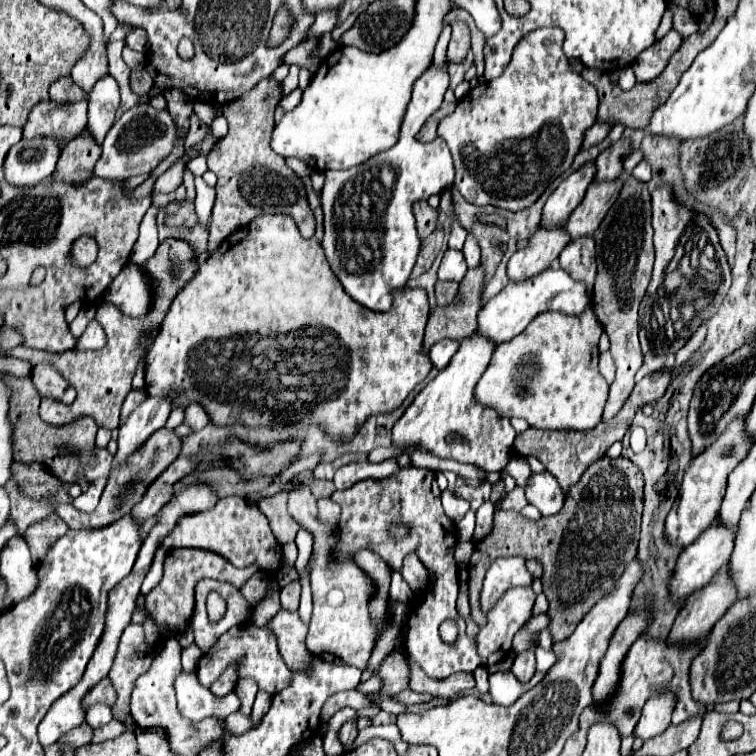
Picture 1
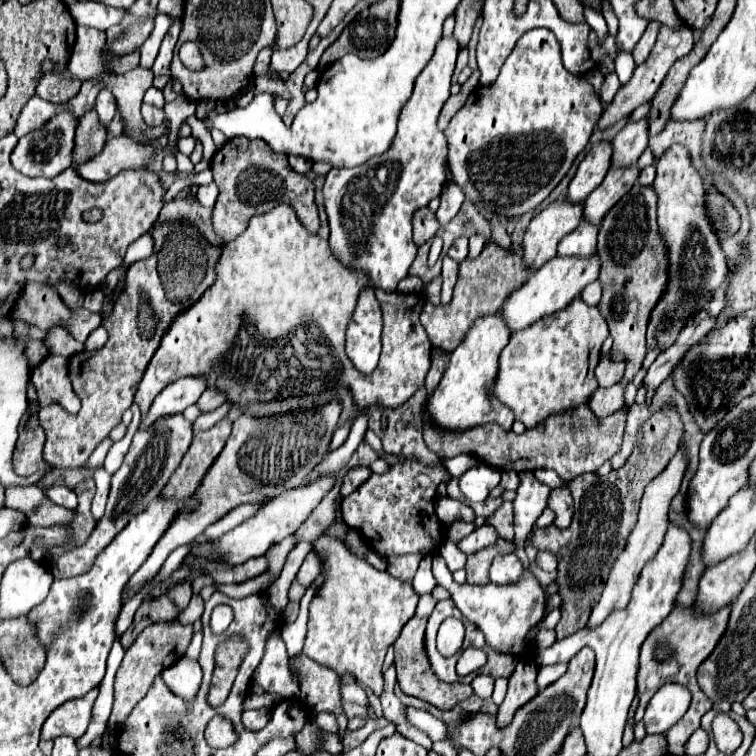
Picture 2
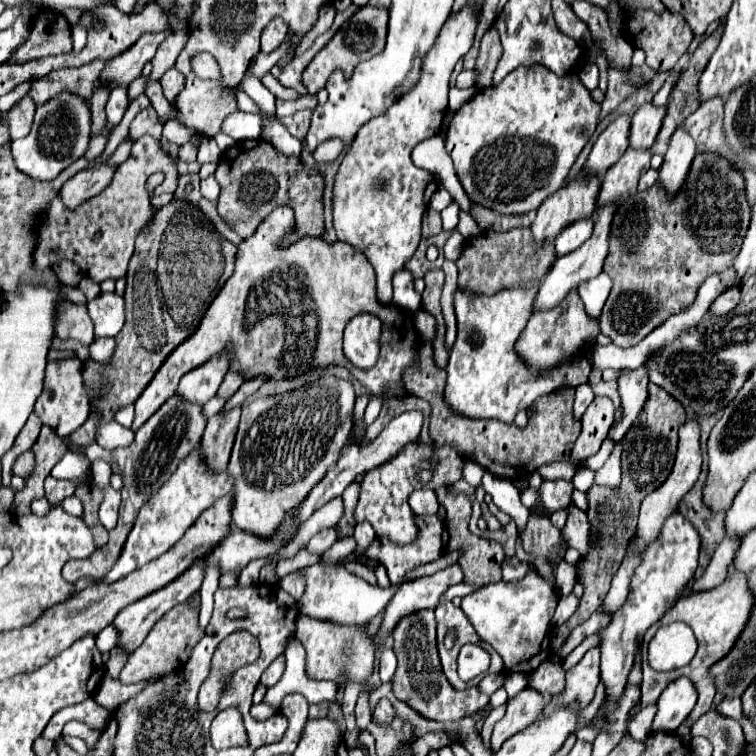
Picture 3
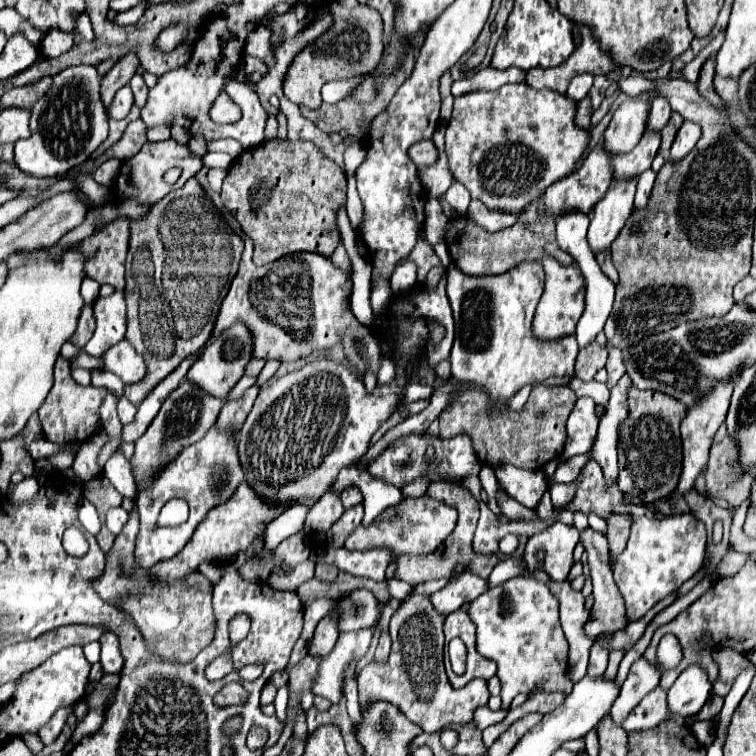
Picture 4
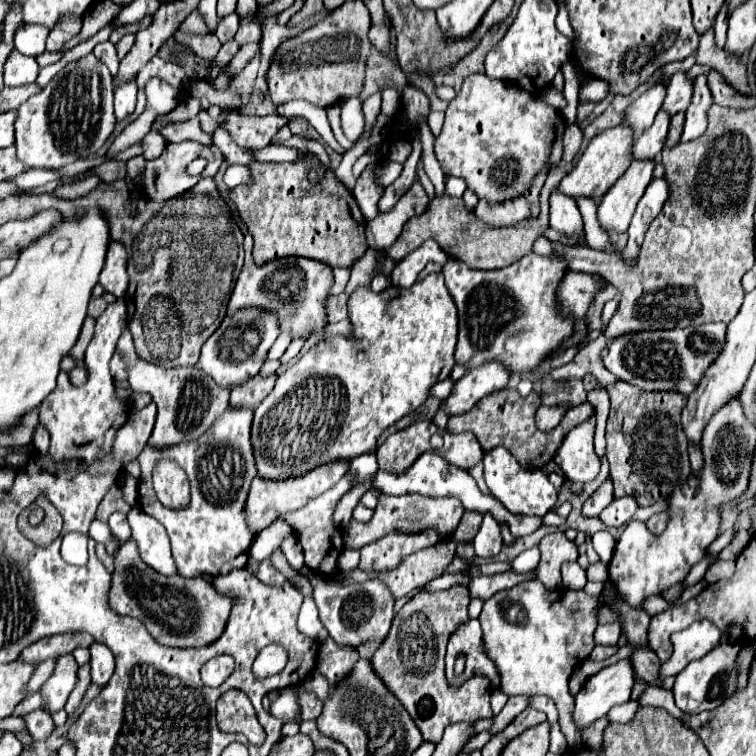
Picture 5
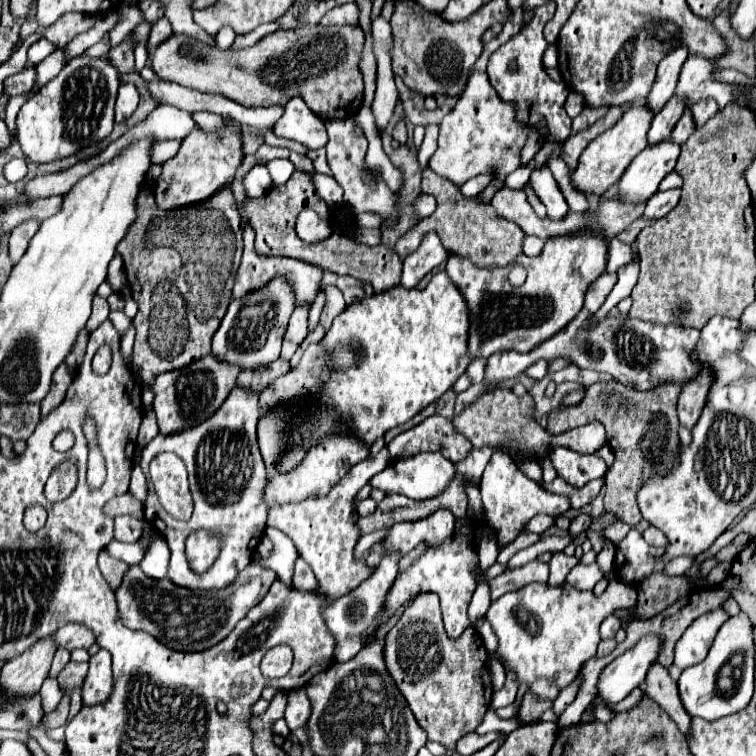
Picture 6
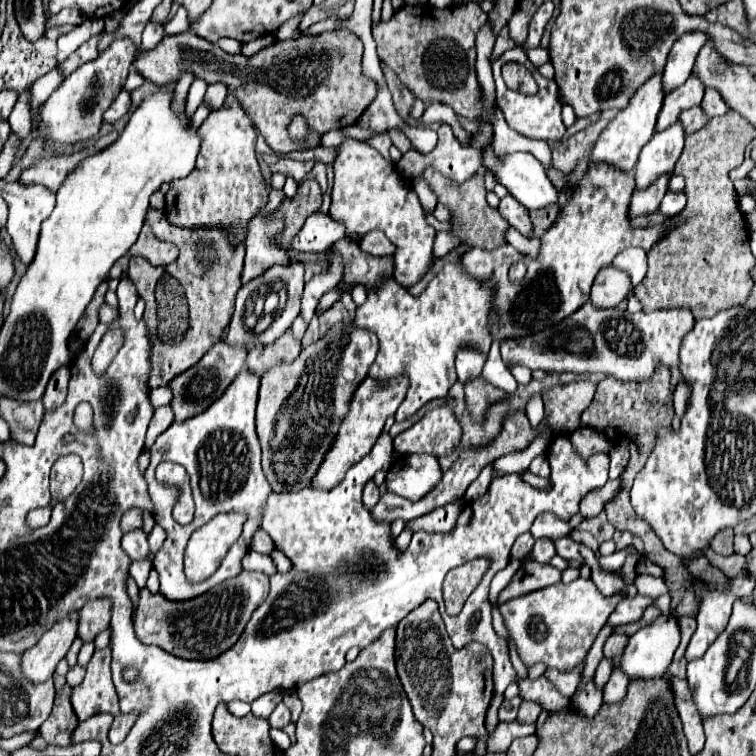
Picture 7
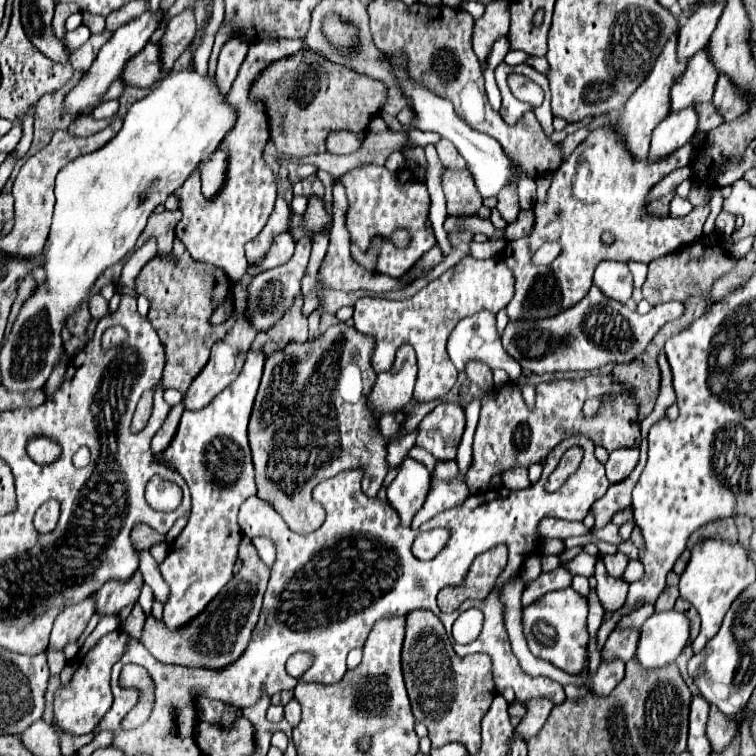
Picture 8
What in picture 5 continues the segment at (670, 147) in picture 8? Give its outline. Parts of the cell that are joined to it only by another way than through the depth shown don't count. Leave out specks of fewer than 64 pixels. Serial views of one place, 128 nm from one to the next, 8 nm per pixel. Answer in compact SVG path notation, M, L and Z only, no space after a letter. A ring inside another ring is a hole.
M632 160L628 170L604 194L598 204L598 222L606 232L626 232L636 204L652 180L654 160Z

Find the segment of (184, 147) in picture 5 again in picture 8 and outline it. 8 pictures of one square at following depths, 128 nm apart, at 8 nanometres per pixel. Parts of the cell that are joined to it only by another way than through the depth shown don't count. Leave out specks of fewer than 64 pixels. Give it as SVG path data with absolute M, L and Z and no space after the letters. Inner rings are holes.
M290 38L260 40L248 48L248 54L238 70L238 76L230 92L226 94L228 104L236 110L236 122L218 146L218 150L226 150L228 154L226 178L222 188L212 200L208 200L200 190L200 172L196 170L174 192L174 196L178 198L178 208L182 212L182 220L176 224L176 236L186 244L192 258L224 268L224 272L228 272L228 276L232 276L232 280L236 282L240 282L240 278L248 270L244 244L264 228L268 216L274 210L274 200L276 200L276 178L272 176L272 170L262 160L262 150L270 138L268 122L264 116L264 106L248 98L248 88L256 78L256 72L260 72L260 68L268 66L272 60L290 56L300 48L306 48L306 42L290 40Z

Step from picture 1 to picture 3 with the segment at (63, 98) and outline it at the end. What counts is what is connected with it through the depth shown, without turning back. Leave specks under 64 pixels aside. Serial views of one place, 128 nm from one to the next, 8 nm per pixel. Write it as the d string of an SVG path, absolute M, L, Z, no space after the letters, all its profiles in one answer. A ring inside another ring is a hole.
M92 60L78 68L62 68L46 74L44 78L36 80L28 92L36 106L46 104L54 96L62 92L72 92L74 96L80 96L82 100L90 100L94 92L94 82L100 70L104 68L102 60Z

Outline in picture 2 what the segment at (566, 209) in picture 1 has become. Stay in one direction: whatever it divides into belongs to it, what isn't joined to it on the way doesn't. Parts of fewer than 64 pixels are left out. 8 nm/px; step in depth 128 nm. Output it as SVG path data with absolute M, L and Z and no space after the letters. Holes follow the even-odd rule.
M600 142L590 148L590 152L586 154L586 158L580 162L576 170L576 176L568 184L566 190L568 202L580 204L594 188L598 188L598 184L604 180L610 168L610 154L612 154L610 142Z

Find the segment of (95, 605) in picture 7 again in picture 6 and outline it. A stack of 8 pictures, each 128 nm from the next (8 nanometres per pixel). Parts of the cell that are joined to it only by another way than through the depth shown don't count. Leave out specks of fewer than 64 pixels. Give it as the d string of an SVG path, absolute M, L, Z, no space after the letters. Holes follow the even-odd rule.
M68 624L64 628L58 628L52 634L52 640L58 648L66 648L66 650L76 650L76 648L90 648L94 644L94 636L92 632L88 632L84 626L80 624Z

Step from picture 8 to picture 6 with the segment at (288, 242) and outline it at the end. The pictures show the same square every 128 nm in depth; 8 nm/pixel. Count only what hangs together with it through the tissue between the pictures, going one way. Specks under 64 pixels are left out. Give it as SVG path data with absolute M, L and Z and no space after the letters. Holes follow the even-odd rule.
M304 210L298 216L296 232L298 232L300 238L304 238L308 242L316 242L316 240L322 240L328 234L328 224L324 224L324 220L320 220L320 216L316 212Z

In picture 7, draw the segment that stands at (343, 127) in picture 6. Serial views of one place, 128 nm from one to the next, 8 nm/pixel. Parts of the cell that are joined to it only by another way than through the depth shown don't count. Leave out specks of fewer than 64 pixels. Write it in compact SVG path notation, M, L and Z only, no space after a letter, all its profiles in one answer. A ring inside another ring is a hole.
M346 136L336 148L334 158L334 188L332 188L332 216L340 216L348 224L348 238L358 240L366 232L381 230L390 242L398 246L394 254L394 278L404 288L420 282L434 264L436 230L426 224L422 204L414 188L396 172L396 166L386 162L376 148L364 140Z

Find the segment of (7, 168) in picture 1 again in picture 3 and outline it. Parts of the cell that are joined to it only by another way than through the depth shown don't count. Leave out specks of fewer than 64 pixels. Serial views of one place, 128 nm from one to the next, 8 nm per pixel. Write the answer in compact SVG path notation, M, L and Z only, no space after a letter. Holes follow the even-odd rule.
M60 94L36 110L30 134L26 138L12 142L12 156L20 172L38 180L54 180L64 168L68 168L68 164L72 164L86 152L88 140L90 140L88 106L78 96Z

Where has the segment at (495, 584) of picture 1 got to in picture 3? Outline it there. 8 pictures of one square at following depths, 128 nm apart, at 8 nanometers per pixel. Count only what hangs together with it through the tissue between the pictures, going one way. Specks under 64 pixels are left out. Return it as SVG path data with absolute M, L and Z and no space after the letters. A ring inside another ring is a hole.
M512 556L512 558L506 558L502 562L502 580L504 582L516 582L516 580L524 578L526 572L528 572L528 562L526 560L520 560L520 558Z

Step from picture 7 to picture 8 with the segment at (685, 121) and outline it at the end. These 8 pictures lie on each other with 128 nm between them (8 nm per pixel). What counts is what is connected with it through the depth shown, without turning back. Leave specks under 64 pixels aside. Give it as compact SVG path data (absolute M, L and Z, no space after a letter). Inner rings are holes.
M710 102L696 104L694 110L698 114L698 132L708 132L708 130L712 130L712 128L722 124L722 118L718 116L716 108Z

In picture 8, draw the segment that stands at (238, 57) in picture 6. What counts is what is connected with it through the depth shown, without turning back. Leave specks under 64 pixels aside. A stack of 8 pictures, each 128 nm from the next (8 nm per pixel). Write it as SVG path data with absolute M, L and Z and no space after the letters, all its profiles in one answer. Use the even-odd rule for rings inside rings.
M148 42L124 68L122 80L128 86L150 88L162 78L162 48L160 42ZM310 48L272 62L256 76L250 88L252 100L260 100L262 104L264 100L282 100L286 106L282 132L270 132L270 140L280 154L292 158L326 152L324 142L332 130L346 128L360 136L366 134L368 120L384 106L386 96L388 88L384 82L334 64Z

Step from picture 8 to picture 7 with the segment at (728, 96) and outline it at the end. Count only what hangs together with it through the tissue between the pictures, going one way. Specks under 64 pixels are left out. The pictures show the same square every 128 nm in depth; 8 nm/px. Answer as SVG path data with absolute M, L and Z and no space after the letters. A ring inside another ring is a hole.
M708 88L706 90L706 94L704 94L704 100L702 100L702 110L704 110L704 114L706 116L722 116L726 110L728 110L728 106L724 104L724 100L720 98L720 94L714 90L714 88Z

